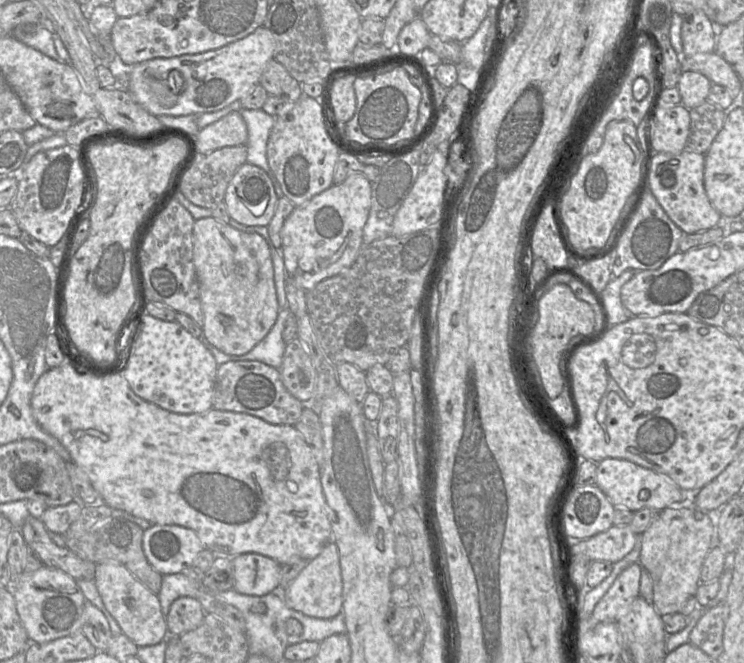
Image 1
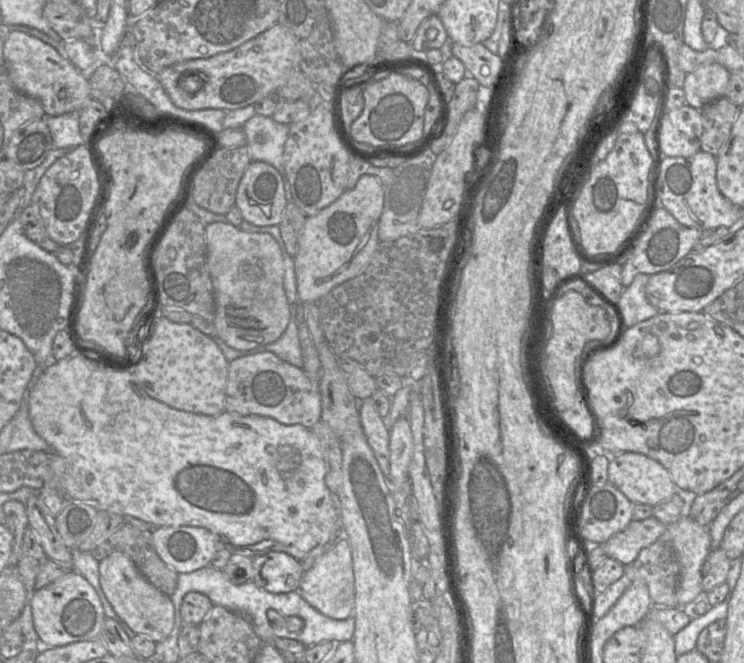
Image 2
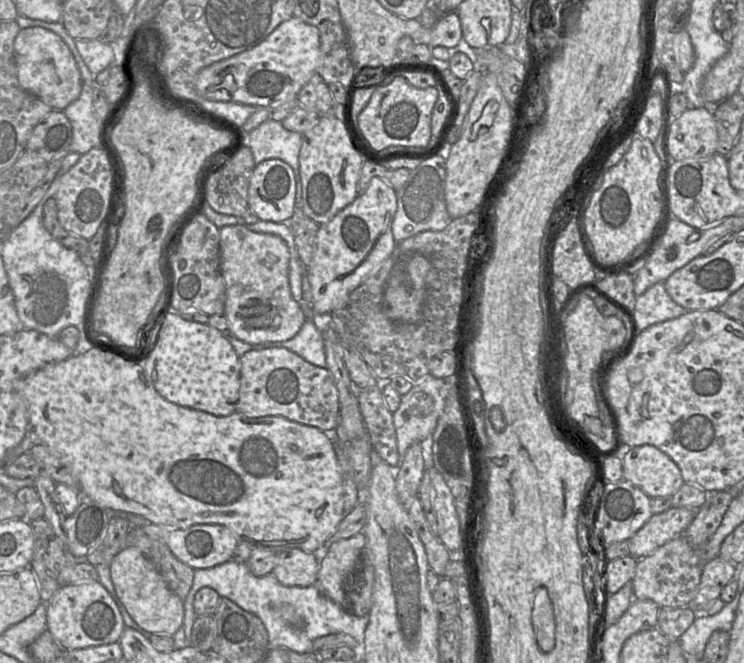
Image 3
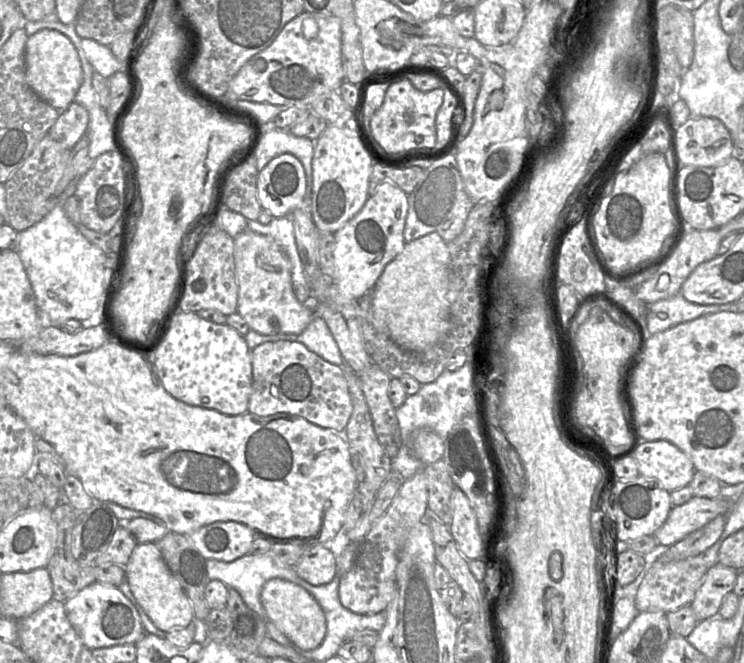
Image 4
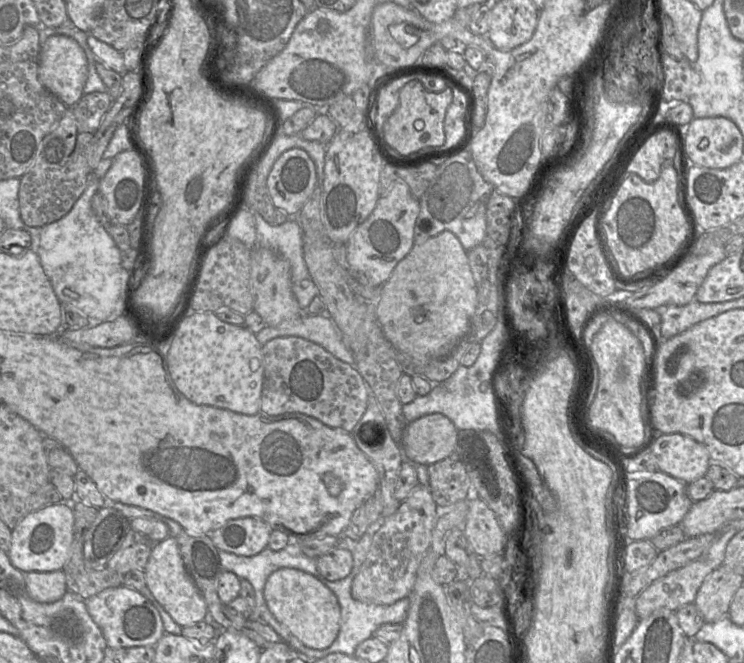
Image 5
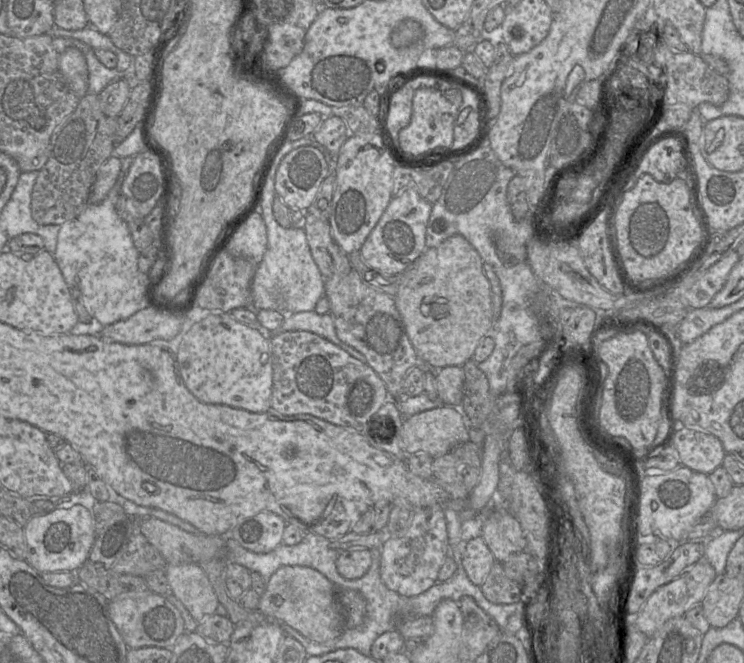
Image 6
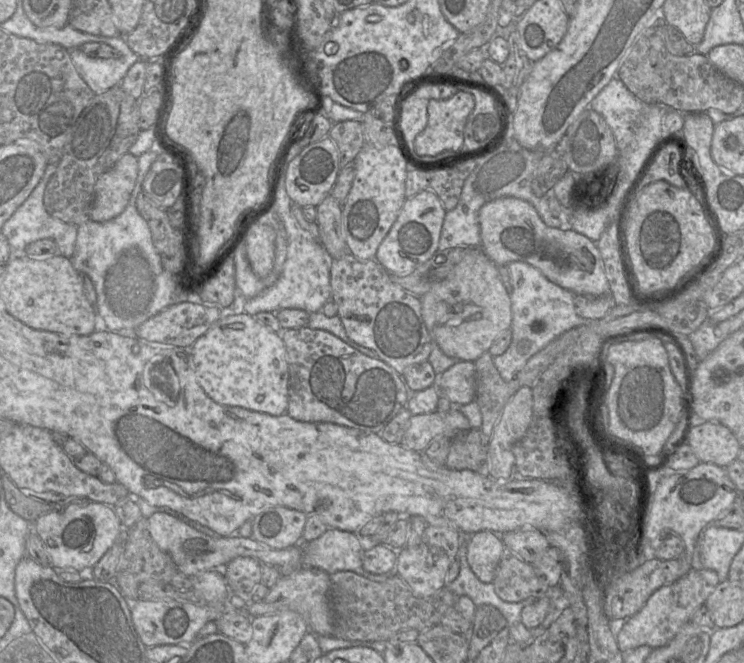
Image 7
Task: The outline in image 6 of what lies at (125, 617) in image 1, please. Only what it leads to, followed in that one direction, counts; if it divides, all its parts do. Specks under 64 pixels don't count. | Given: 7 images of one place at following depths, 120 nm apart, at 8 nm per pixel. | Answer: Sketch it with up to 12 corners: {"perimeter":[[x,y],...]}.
{"perimeter":[[168,564],[174,596],[196,622],[220,603],[198,564]]}

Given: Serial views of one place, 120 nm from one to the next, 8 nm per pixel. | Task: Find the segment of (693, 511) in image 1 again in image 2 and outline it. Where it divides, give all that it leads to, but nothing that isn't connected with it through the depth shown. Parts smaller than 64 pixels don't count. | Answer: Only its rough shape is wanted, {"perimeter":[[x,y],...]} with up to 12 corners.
{"perimeter":[[683,516],[659,540],[680,565],[678,607],[705,594],[703,565],[712,550],[709,526]]}

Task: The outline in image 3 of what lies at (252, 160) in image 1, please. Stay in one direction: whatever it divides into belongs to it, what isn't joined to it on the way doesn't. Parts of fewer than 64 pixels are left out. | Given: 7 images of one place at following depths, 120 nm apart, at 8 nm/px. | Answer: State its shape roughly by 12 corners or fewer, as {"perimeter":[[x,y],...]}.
{"perimeter":[[267,119],[244,135],[255,165],[280,159],[299,171],[302,134]]}

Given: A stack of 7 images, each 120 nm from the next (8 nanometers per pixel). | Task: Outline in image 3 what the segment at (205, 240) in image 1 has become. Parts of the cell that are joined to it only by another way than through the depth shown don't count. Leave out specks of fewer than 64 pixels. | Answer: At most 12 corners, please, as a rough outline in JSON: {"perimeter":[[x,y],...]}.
{"perimeter":[[219,228],[224,316],[248,344],[307,318],[274,234]]}

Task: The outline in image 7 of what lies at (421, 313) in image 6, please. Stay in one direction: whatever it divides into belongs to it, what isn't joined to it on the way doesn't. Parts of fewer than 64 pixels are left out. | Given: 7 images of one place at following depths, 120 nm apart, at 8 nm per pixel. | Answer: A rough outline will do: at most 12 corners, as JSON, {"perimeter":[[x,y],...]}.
{"perimeter":[[467,247],[420,296],[433,342],[474,362],[511,328],[500,267]]}

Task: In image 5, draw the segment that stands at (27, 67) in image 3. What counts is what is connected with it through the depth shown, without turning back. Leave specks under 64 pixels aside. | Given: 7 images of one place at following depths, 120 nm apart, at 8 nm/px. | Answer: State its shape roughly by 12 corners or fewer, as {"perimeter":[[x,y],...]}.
{"perimeter":[[64,35],[41,42],[38,77],[67,107],[83,96],[88,64]]}

